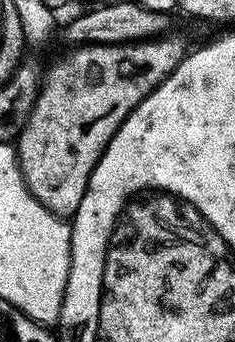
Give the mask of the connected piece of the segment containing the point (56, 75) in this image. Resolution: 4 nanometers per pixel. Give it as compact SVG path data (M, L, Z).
M158 34L153 38L144 40L135 40L129 44L87 44L78 46L73 49L71 56L66 56L50 74L41 81L36 106L32 110L32 114L28 118L28 122L24 126L24 130L19 134L16 141L16 151L18 153L18 165L22 171L22 176L26 180L28 190L39 200L40 203L48 210L52 210L56 215L63 218L73 217L74 211L80 206L80 198L84 198L84 190L88 190L88 182L92 170L100 162L100 158L104 154L104 150L108 146L108 142L116 134L116 130L128 118L128 114L140 102L144 102L146 95L152 90L156 90L164 83L169 76L176 70L176 66L180 66L180 62L188 54L186 48L186 40L182 36L168 36L169 34Z

